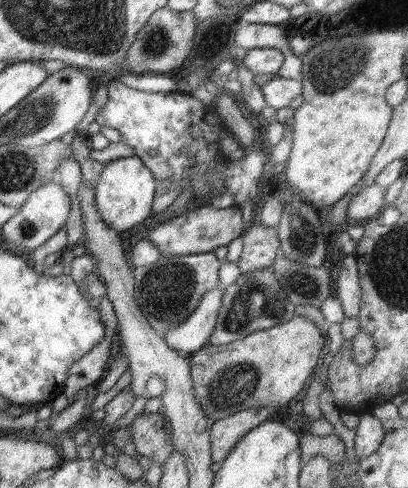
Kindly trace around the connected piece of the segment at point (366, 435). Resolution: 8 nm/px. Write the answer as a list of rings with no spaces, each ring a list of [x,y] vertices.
[[[371,413],[354,419],[355,437],[353,447],[357,457],[374,453],[383,440],[383,425]]]

